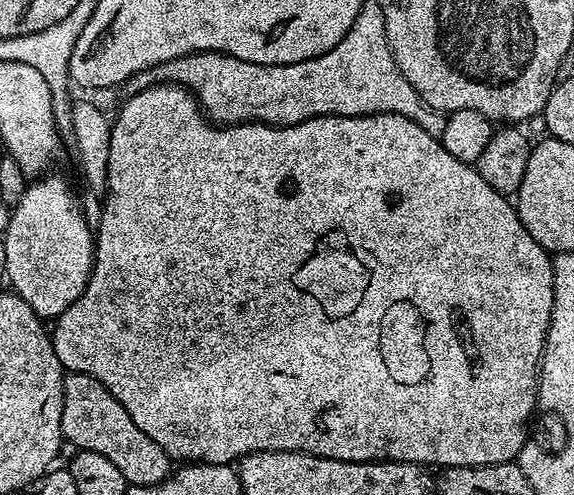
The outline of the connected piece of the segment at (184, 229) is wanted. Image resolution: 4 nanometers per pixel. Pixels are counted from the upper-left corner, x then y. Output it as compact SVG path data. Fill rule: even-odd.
M152 84L152 85L149 85L149 86L146 86L146 87L145 87L145 89L144 89L144 90L135 90L135 91L134 91L134 93L132 93L132 95L133 95L133 96L132 96L132 98L131 98L131 99L129 99L129 100L128 100L128 102L127 102L127 103L125 103L125 104L124 104L124 106L123 106L123 107L121 107L121 108L120 108L120 110L119 110L119 115L117 115L117 116L116 116L116 118L115 118L115 116L114 116L114 118L113 118L113 121L112 121L112 122L111 122L111 123L110 123L110 125L111 125L111 139L110 139L110 140L109 140L109 162L108 162L108 182L107 182L107 193L106 193L106 197L105 197L105 199L103 199L103 202L102 202L102 210L101 210L101 212L100 212L100 220L99 220L99 224L98 224L98 227L97 227L97 233L96 233L96 234L95 234L95 235L94 235L94 238L93 238L93 265L92 265L92 268L91 268L91 274L90 274L90 276L88 276L88 277L87 277L87 286L86 286L86 287L85 287L85 288L84 288L84 289L83 289L83 291L82 291L82 292L81 292L81 296L80 296L80 297L79 297L79 299L78 299L78 300L77 300L77 301L76 301L76 302L74 302L74 303L73 303L73 304L69 304L69 308L65 308L65 312L64 312L64 313L63 313L63 314L60 314L60 315L59 315L59 317L58 317L58 318L56 318L56 319L54 319L54 322L53 322L53 333L52 333L52 334L51 334L51 343L52 343L52 344L53 344L53 348L54 348L54 349L55 349L55 355L56 355L56 356L57 356L57 360L58 360L58 361L59 361L59 363L61 363L61 365L63 365L63 369L64 369L64 371L67 371L67 372L74 372L74 373L76 373L76 374L88 374L88 375L89 375L89 376L93 376L93 377L94 377L94 378L96 378L96 379L97 379L97 380L101 380L101 384L105 384L105 388L109 388L109 392L113 392L113 396L114 396L114 397L115 397L115 399L116 399L116 400L118 400L118 401L119 401L119 403L120 403L120 404L121 404L121 408L125 408L125 412L129 412L129 416L133 416L133 424L137 424L137 428L141 428L141 432L145 432L145 436L149 436L149 440L153 440L153 441L154 441L154 442L156 442L156 443L157 443L157 444L161 444L161 448L162 448L162 449L163 449L163 451L165 451L165 453L167 453L167 454L169 454L169 455L171 455L171 457L172 457L172 459L175 459L175 460L182 460L182 461L183 461L183 462L184 462L184 463L187 463L187 464L206 464L206 465L209 465L209 466L225 466L225 465L228 465L228 464L231 464L231 463L234 463L234 462L235 462L235 461L236 461L236 460L238 460L238 459L240 459L240 458L242 458L242 457L243 457L243 455L244 455L244 454L252 454L252 453L253 453L253 452L257 452L257 451L258 451L258 450L300 450L300 452L301 452L301 453L303 453L303 454L312 454L312 455L313 455L313 456L321 456L321 457L322 457L322 458L332 458L332 459L333 459L333 460L345 460L345 461L346 461L346 462L386 462L386 461L388 461L388 460L390 460L390 461L393 461L393 462L416 462L416 464L418 464L418 466L422 466L422 467L424 467L424 468L432 468L432 467L431 467L431 466L439 466L439 467L438 467L438 468L446 468L446 467L449 467L449 466L492 466L492 465L493 465L493 464L501 464L501 463L502 463L502 462L513 462L513 461L516 461L516 459L518 459L518 456L519 456L519 453L520 453L520 452L521 452L521 448L522 448L522 447L523 447L523 441L525 441L525 440L526 440L526 438L527 438L527 435L528 435L528 433L529 433L529 430L528 430L528 426L529 426L529 423L530 423L530 422L531 422L531 421L532 421L532 418L533 418L533 415L534 415L534 414L535 414L535 413L536 413L536 410L537 410L537 391L538 391L538 388L539 388L539 364L540 364L540 362L542 362L542 361L543 361L543 345L544 345L544 344L546 344L546 343L547 343L547 329L548 329L548 328L549 328L549 324L550 324L550 323L551 323L551 313L552 313L552 312L553 312L553 308L554 308L554 307L555 307L555 305L554 305L554 304L553 304L553 264L552 264L552 263L551 263L551 260L552 260L552 255L551 255L551 254L550 254L550 253L548 253L548 251L546 251L546 250L543 250L543 249L542 249L542 248L541 248L541 244L537 244L537 240L533 240L533 236L529 236L529 232L528 232L528 231L527 231L527 229L526 229L526 228L525 228L525 224L521 224L521 220L520 220L520 219L519 219L519 211L518 211L518 209L516 209L516 207L515 207L515 206L514 206L514 205L512 205L512 203L511 203L511 206L510 206L510 204L509 204L509 203L507 203L507 202L510 202L510 201L509 201L509 198L508 198L508 195L505 195L505 194L498 194L498 193L497 193L497 192L496 192L496 191L495 191L495 190L494 190L494 189L493 189L493 188L489 188L489 184L485 184L485 180L481 180L481 176L480 176L480 175L479 175L479 172L478 172L478 169L476 169L476 167L475 167L475 166L474 166L474 165L472 165L472 163L470 163L470 162L462 162L462 161L461 161L461 160L453 160L453 156L449 156L449 152L445 152L445 148L444 148L444 147L443 147L443 143L442 143L442 141L440 141L440 139L439 139L439 138L438 138L438 137L436 137L436 135L434 135L434 134L430 134L430 133L429 133L429 132L425 132L425 128L421 128L421 127L420 127L420 126L418 126L418 124L416 124L416 122L414 122L414 121L413 121L413 120L409 120L409 119L408 119L408 118L406 118L406 117L405 117L405 116L401 116L401 115L400 115L400 114L359 114L359 115L358 115L358 116L357 116L357 117L355 117L355 118L346 118L346 117L345 117L345 116L337 116L337 115L336 115L336 114L317 114L317 115L315 115L315 117L314 117L314 118L310 118L310 119L309 119L309 120L305 120L305 121L304 121L304 122L298 122L298 123L297 123L297 124L293 124L293 125L292 125L292 126L266 126L266 125L265 125L265 123L264 123L264 122L240 122L240 123L238 123L238 124L219 124L219 125L216 125L216 126L214 126L214 125L212 125L212 123L211 123L211 122L210 122L210 121L208 121L208 119L207 119L207 118L206 118L206 117L205 117L205 115L204 115L204 113L203 113L203 111L202 111L202 109L201 109L201 107L200 107L200 105L199 105L199 103L198 103L198 101L197 101L197 98L196 98L196 95L194 95L194 94L192 94L192 93L191 93L191 91L190 91L190 90L188 90L188 89L187 89L187 87L185 87L185 86L181 86L181 85L178 85L178 84Z

